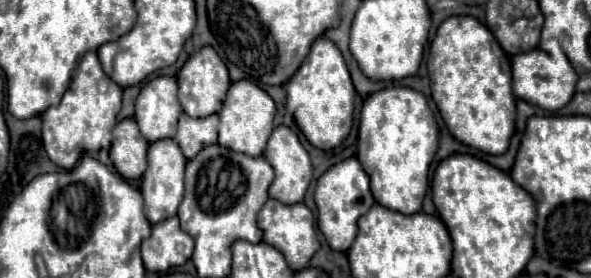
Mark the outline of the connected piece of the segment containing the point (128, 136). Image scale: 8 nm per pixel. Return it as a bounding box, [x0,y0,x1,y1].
[110,119,148,179]

